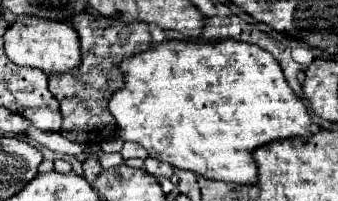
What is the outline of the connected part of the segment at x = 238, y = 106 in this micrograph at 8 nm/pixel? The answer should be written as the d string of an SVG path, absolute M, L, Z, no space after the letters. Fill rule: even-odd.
M196 41L154 43L136 57L126 57L120 65L124 89L118 89L108 103L116 119L116 131L124 141L140 143L150 157L180 169L190 169L202 177L226 183L254 183L256 165L252 151L274 139L310 135L310 115L304 103L288 87L274 57L250 43L218 41L218 45Z

